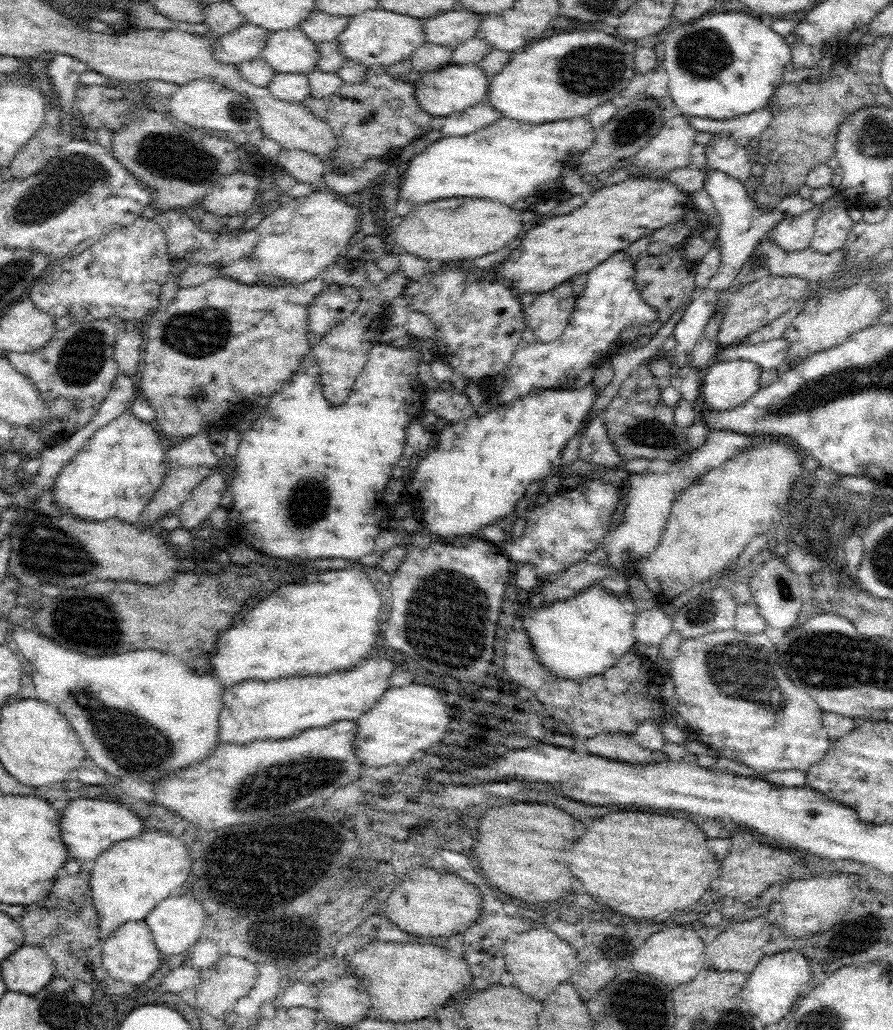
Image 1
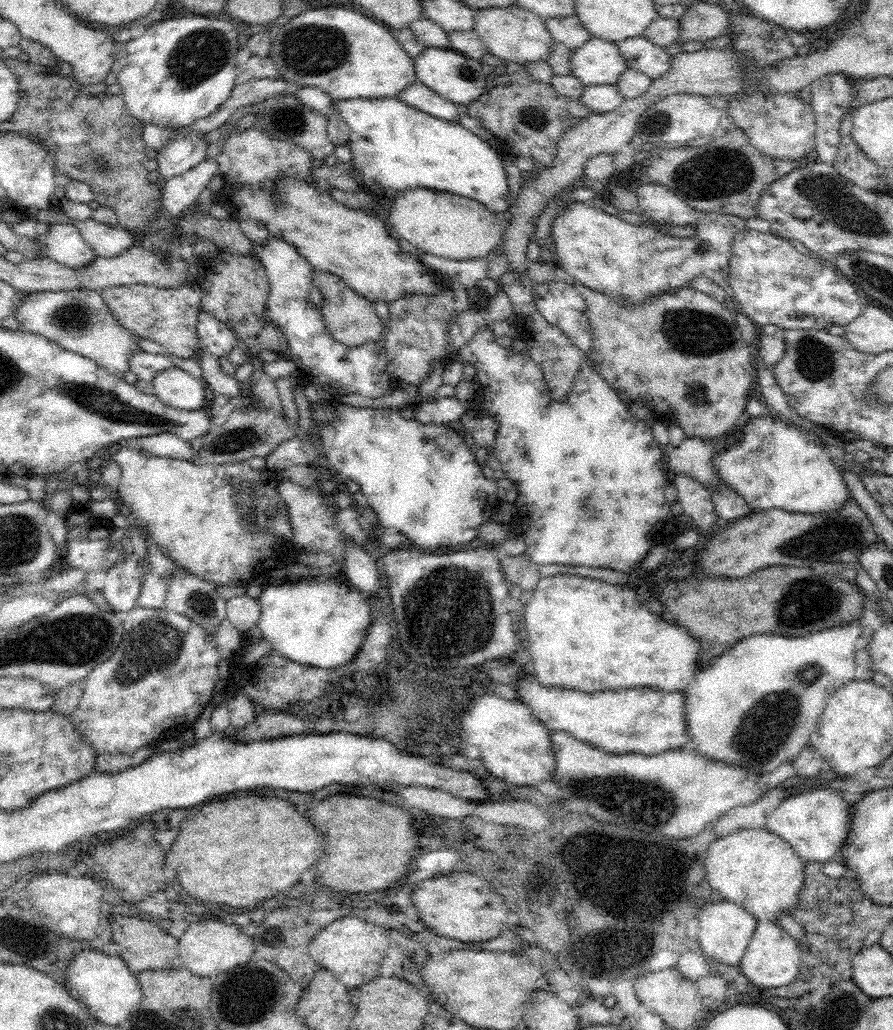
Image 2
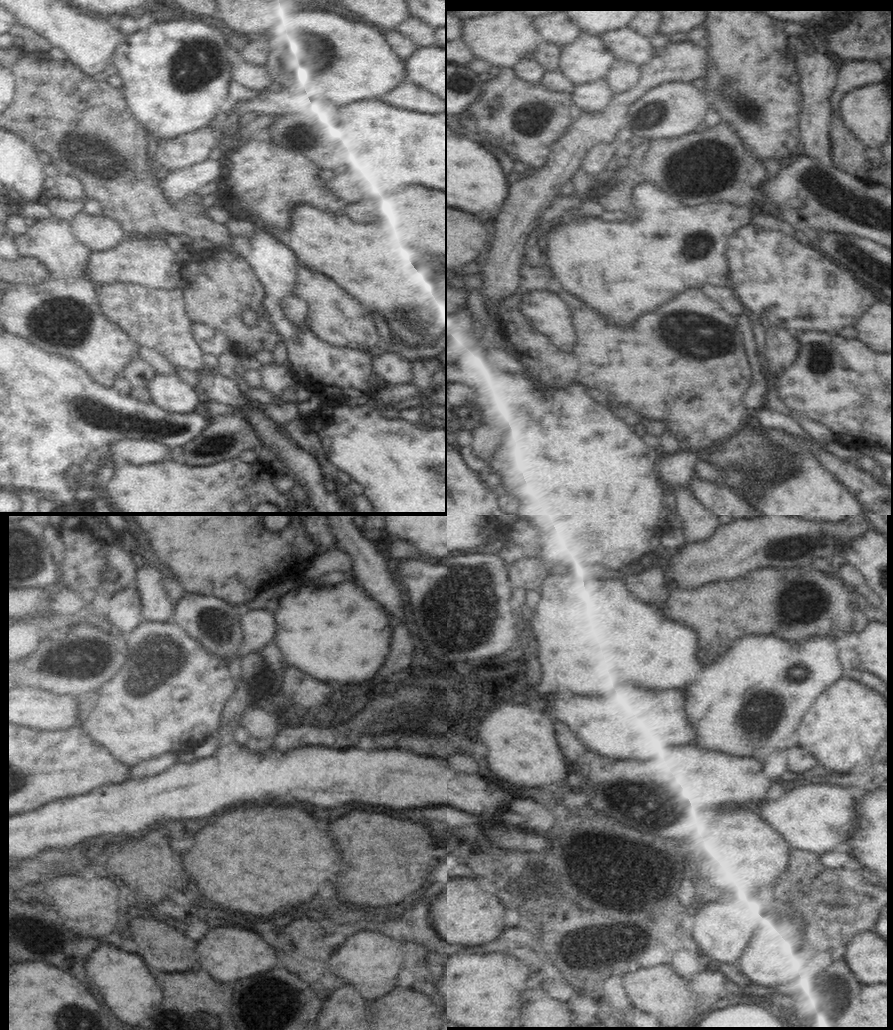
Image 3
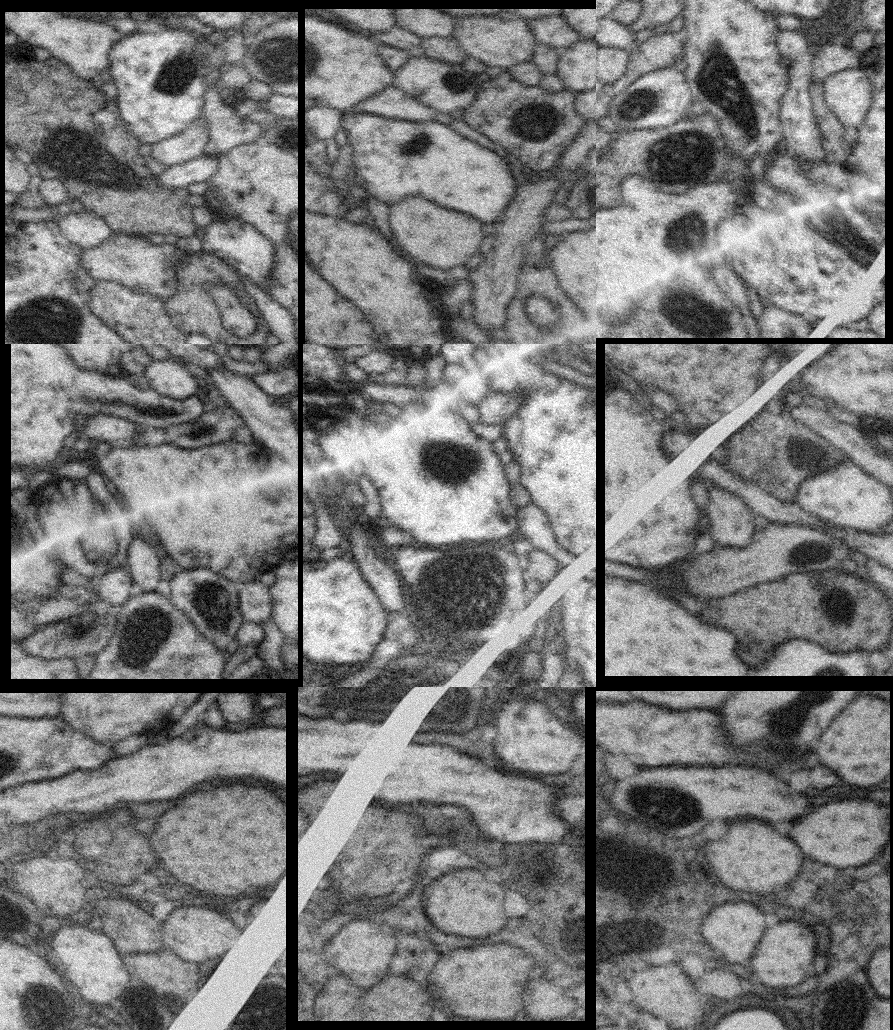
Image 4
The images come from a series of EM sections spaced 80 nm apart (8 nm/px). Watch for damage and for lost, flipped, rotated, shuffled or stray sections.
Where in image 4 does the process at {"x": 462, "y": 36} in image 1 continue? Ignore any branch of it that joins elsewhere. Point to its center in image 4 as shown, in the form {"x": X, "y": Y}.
{"x": 420, "y": 18}

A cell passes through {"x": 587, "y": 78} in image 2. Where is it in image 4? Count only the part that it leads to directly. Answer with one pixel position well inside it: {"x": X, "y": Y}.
{"x": 586, "y": 67}

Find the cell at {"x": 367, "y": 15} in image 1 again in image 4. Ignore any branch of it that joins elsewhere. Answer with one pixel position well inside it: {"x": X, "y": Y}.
{"x": 504, "y": 40}

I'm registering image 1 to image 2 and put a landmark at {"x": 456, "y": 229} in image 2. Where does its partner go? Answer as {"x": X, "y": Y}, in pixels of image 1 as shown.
{"x": 446, "y": 233}

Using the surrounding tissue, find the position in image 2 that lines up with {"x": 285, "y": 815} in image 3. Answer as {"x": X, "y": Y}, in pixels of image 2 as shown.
{"x": 266, "y": 801}

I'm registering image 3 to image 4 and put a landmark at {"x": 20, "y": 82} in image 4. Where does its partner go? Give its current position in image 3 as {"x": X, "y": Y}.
{"x": 32, "y": 78}

